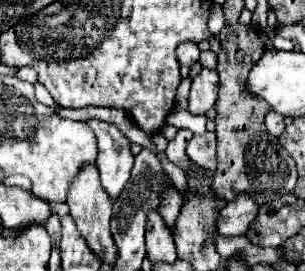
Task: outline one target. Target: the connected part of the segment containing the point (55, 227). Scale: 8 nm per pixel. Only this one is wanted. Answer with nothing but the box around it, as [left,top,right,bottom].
[46,216,62,248]

